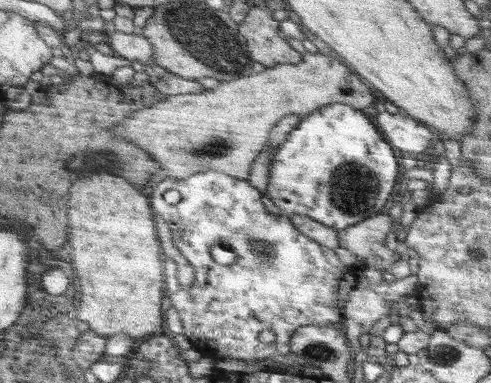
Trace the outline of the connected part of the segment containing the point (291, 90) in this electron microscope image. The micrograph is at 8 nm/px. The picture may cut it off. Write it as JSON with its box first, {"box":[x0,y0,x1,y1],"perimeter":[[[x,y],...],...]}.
{"box":[115,53,373,180],"perimeter":[[[306,53],[303,62],[299,64],[281,64],[267,67],[259,74],[236,78],[235,80],[219,84],[203,94],[181,94],[165,97],[159,104],[153,104],[151,108],[135,112],[133,124],[131,120],[125,120],[115,128],[119,136],[127,136],[131,144],[139,144],[139,148],[147,148],[159,164],[163,164],[163,172],[167,178],[189,178],[191,174],[207,171],[217,171],[231,176],[247,180],[249,168],[255,162],[253,158],[259,156],[259,152],[265,148],[265,142],[269,140],[269,130],[278,124],[285,116],[291,114],[308,115],[313,111],[333,103],[351,105],[353,108],[367,108],[373,104],[373,94],[369,88],[359,80],[357,74],[353,74],[345,64],[331,56],[323,56],[321,53]]]}

